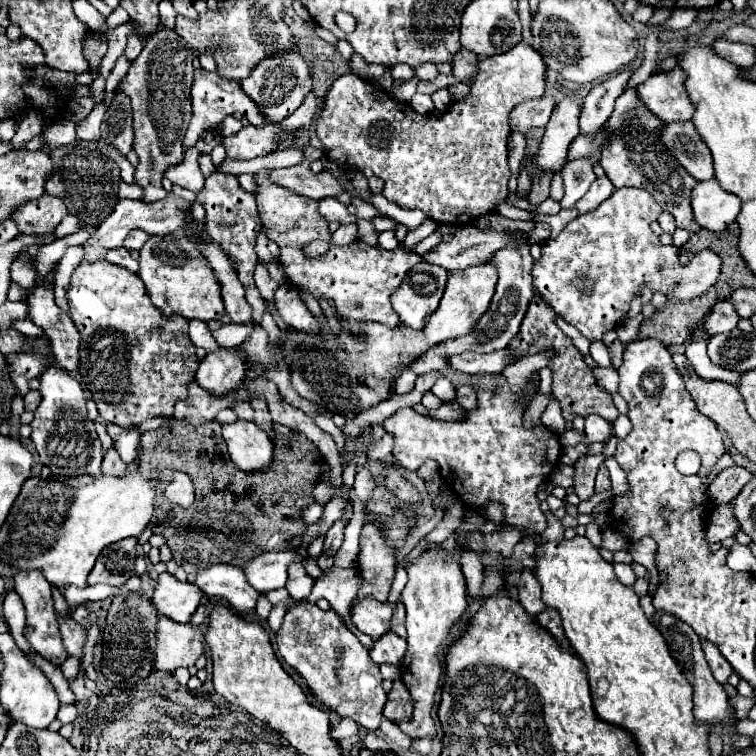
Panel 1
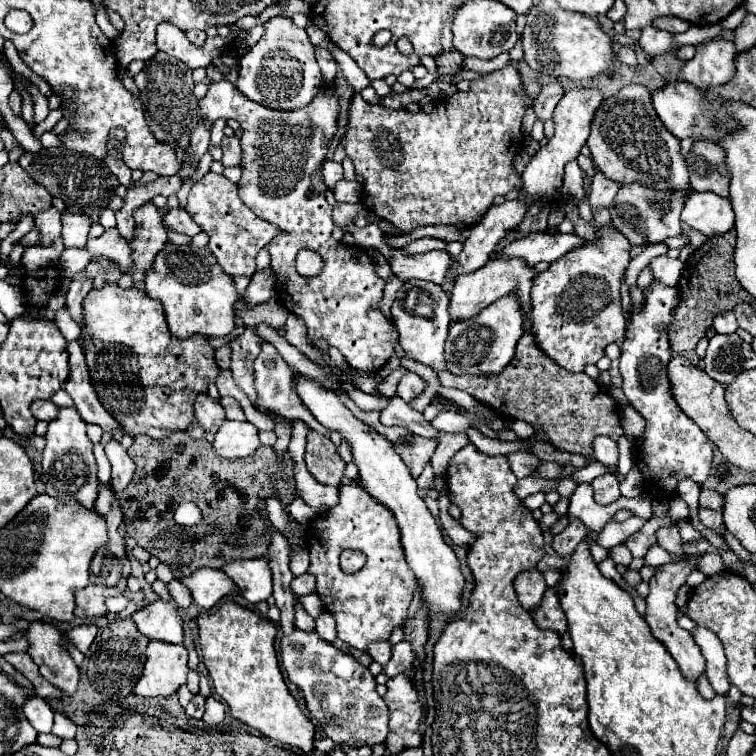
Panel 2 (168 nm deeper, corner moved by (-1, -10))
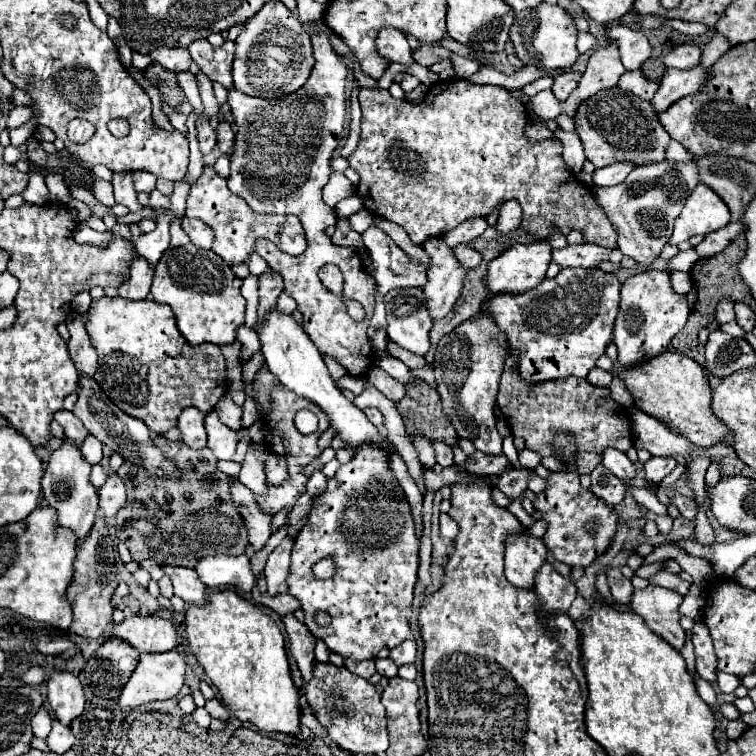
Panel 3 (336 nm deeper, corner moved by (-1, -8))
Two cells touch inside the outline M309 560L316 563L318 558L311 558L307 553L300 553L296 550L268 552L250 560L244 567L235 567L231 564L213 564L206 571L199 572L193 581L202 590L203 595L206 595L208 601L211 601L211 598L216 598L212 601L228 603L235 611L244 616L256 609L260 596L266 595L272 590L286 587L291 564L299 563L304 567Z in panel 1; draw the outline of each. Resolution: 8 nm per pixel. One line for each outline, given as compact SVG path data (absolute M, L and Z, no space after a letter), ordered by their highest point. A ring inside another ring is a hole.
M296 550L268 552L250 560L243 571L252 587L266 595L267 592L286 587L291 564L299 563L304 567L309 560L316 563L318 558Z
M213 564L206 571L199 572L193 580L207 600L222 601L231 605L241 615L250 614L256 609L263 593L252 587L243 567L231 564Z

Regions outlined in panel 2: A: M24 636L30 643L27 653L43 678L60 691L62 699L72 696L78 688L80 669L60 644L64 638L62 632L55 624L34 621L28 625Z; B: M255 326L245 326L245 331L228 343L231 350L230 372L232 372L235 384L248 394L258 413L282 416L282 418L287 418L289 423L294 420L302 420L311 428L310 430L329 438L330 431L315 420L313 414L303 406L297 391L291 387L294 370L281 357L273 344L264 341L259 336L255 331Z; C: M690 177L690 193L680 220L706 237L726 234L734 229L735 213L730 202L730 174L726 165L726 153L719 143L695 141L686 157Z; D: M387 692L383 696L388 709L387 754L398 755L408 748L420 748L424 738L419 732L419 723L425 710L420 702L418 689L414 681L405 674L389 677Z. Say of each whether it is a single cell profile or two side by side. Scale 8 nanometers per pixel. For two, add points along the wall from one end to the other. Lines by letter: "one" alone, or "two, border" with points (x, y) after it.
A: one
B: two, border (264, 341), (260, 345), (259, 353), (253, 362), (253, 386), (255, 391), (253, 402)
C: two, border (690, 191), (710, 191), (729, 199)
D: one

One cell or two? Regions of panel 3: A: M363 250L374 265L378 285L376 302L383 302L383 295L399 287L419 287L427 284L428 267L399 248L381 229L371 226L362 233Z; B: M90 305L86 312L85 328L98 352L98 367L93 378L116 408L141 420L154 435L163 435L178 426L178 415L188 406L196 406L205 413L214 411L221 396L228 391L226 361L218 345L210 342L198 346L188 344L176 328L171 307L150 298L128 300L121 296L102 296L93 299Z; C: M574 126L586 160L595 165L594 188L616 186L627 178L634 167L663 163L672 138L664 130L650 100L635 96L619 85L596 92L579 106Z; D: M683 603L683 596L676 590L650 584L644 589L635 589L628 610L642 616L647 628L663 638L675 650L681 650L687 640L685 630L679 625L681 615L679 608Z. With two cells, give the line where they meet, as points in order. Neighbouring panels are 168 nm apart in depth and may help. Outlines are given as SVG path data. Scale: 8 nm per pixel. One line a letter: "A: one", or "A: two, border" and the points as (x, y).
A: one
B: one
C: two, border (634, 166), (627, 162), (614, 162), (605, 167), (595, 169)
D: one

